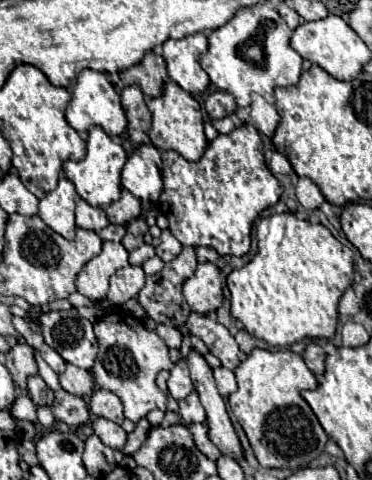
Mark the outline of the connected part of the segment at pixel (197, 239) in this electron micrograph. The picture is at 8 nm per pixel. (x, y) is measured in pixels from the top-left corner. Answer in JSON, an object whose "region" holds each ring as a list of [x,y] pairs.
{"region":[[[242,124],[240,128],[234,128],[230,134],[220,134],[216,140],[208,144],[208,150],[204,156],[196,162],[190,162],[182,158],[174,150],[162,152],[164,168],[164,190],[160,194],[160,212],[168,218],[170,232],[184,244],[184,246],[210,246],[220,256],[244,256],[250,250],[250,234],[252,224],[260,216],[262,210],[268,206],[274,206],[284,192],[282,184],[274,178],[270,168],[264,160],[262,150],[262,138],[258,130],[252,124]]]}

